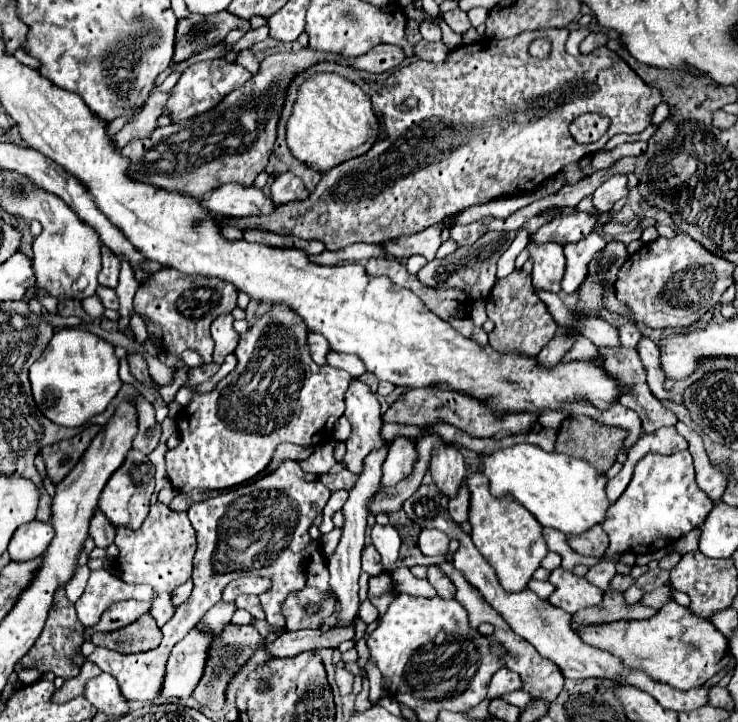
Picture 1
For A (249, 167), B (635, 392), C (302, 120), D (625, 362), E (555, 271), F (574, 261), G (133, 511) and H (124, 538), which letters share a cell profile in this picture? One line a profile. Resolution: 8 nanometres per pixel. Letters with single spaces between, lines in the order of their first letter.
A
B D
C
E
F
G
H

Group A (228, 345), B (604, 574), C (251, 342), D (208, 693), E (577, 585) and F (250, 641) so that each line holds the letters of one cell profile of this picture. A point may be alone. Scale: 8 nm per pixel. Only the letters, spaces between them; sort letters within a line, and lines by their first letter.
A
B
C
D F
E

